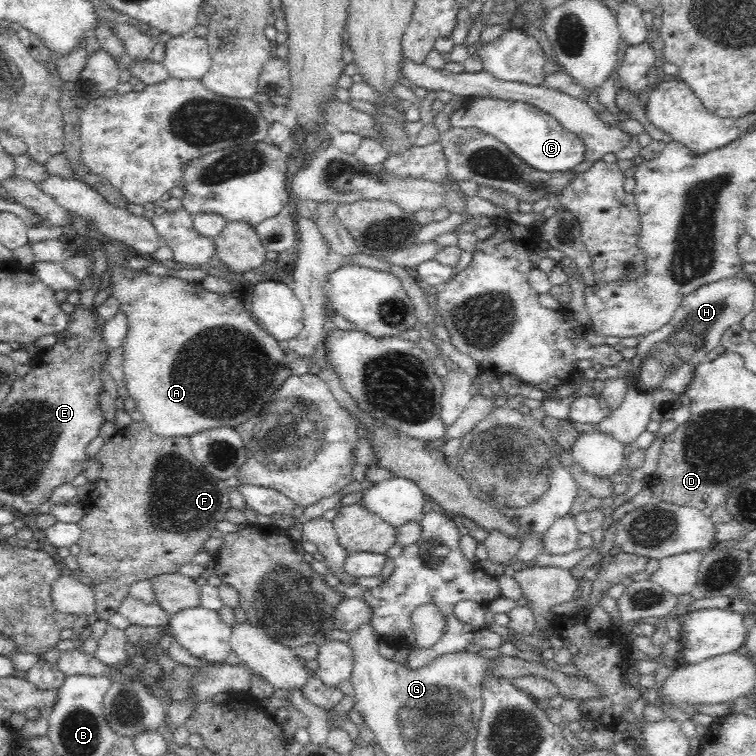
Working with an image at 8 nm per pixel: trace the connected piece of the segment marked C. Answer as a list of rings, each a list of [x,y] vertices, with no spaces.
[[[491,96],[471,98],[450,118],[451,126],[492,134],[506,144],[518,158],[542,172],[572,170],[586,160],[584,141],[564,128],[553,116],[523,100],[502,100]]]

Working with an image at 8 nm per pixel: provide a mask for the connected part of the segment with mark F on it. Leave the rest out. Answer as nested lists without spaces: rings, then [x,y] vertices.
[[[132,421],[126,428],[120,429],[117,435],[102,446],[102,449],[93,458],[101,466],[100,478],[93,483],[92,492],[82,501],[85,506],[85,515],[78,522],[81,528],[79,541],[81,551],[77,555],[79,574],[86,576],[92,582],[95,594],[97,621],[108,621],[113,614],[119,612],[120,603],[127,597],[129,588],[135,583],[143,580],[151,580],[159,574],[178,573],[181,566],[192,563],[192,559],[198,552],[203,550],[204,543],[211,538],[212,532],[216,530],[216,524],[225,520],[227,510],[230,506],[230,489],[225,482],[207,475],[205,468],[196,460],[193,455],[190,437],[161,437],[152,433],[142,422]]]

